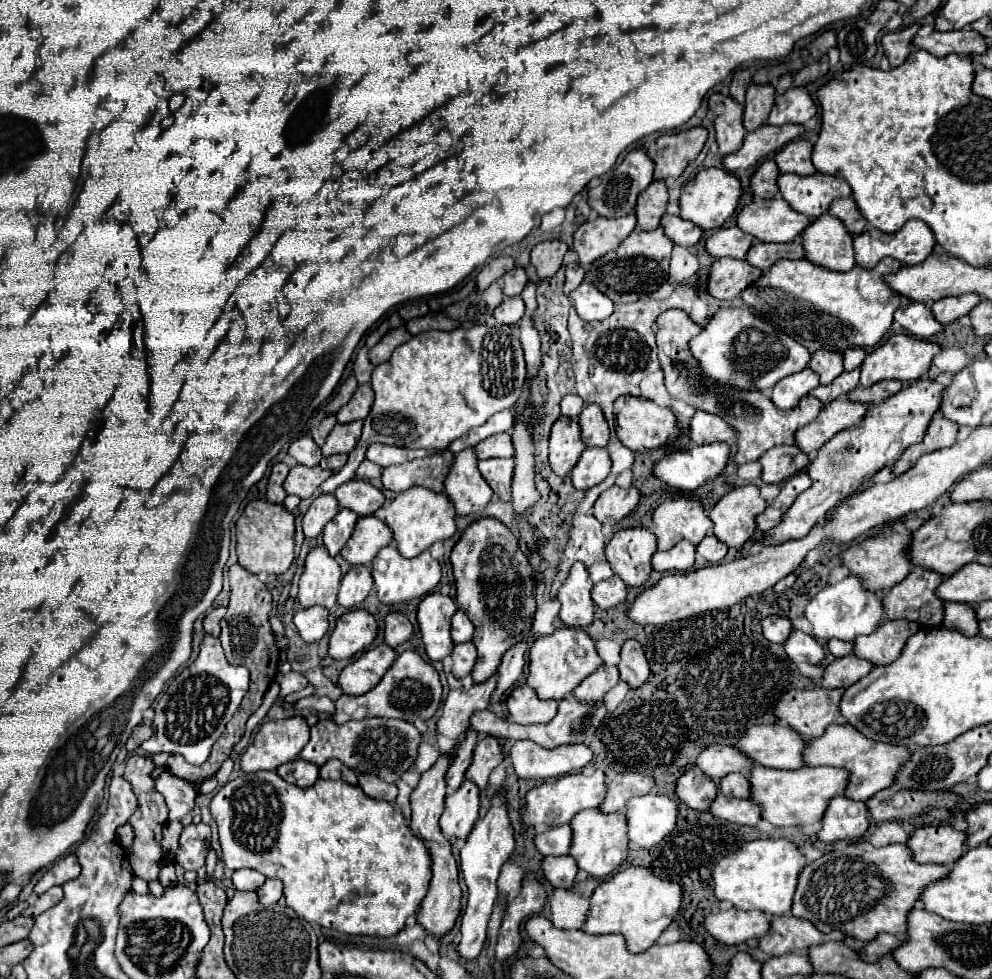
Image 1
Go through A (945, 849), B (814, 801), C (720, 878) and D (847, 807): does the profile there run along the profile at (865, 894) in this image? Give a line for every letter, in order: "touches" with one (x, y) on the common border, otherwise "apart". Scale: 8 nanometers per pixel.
A: touches (925, 862)
B: apart
C: touches (795, 890)
D: touches (853, 840)

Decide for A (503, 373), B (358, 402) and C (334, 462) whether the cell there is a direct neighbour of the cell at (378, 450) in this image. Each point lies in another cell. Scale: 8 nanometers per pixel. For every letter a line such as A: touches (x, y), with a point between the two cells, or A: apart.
A: touches (385, 444)
B: apart
C: apart

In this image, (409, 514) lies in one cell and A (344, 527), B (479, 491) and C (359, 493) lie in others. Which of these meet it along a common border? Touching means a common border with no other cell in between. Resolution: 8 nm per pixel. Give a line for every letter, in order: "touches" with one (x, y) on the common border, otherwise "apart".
A: apart
B: touches (450, 503)
C: touches (380, 507)

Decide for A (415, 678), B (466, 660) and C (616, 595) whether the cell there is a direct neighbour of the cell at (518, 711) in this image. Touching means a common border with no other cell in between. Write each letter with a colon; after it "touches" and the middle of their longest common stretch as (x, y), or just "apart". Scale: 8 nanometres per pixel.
A: apart
B: apart
C: apart

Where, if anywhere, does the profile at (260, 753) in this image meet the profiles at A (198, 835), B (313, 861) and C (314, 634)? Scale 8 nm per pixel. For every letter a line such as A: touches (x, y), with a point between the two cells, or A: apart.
A: apart
B: touches (260, 770)
C: apart

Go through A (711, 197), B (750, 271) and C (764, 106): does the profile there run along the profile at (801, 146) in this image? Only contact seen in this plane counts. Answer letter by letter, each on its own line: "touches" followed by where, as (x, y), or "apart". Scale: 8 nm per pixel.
A: apart
B: apart
C: apart

